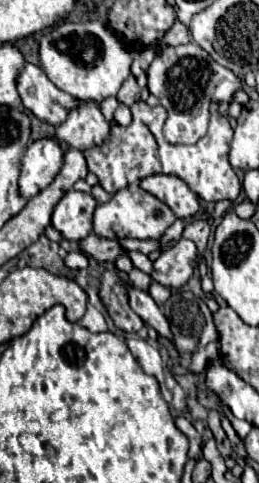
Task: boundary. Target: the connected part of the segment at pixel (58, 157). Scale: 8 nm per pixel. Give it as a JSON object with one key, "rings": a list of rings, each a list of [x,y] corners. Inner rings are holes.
{"rings":[[[44,137],[26,147],[20,177],[18,177],[18,193],[24,199],[32,199],[44,187],[48,187],[58,175],[62,165],[62,149],[52,137]]]}

